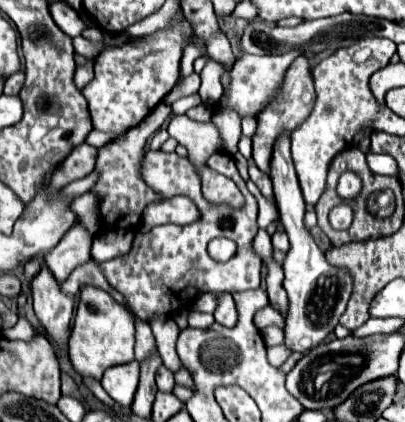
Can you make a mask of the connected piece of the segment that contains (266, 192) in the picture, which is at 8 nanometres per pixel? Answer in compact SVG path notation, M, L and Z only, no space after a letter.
M253 162L249 164L249 176L251 176L251 180L257 184L257 188L261 190L261 194L263 194L267 200L273 200L273 198L275 198L275 196L273 196L273 184L271 184L269 174L261 172Z

